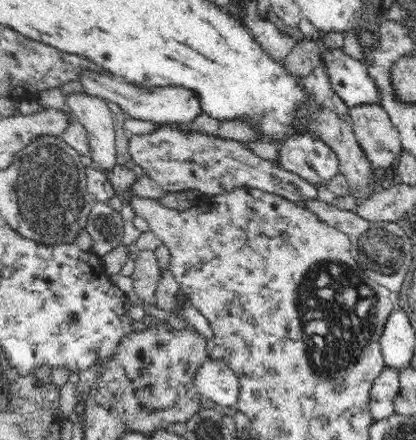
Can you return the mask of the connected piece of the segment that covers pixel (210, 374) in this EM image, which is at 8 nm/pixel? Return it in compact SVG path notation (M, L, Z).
M207 360L195 373L194 386L203 399L224 408L236 406L240 390L238 377L224 362Z

